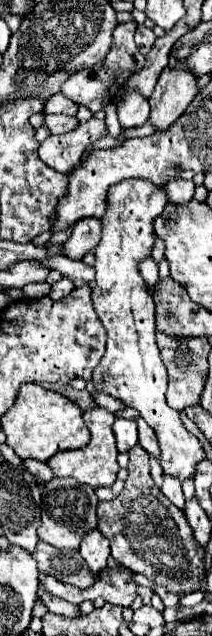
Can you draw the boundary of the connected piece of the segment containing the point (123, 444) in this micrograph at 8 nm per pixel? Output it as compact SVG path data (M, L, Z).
M116 418L116 422L112 424L112 432L116 436L118 452L128 452L132 446L138 444L138 428L134 420Z

